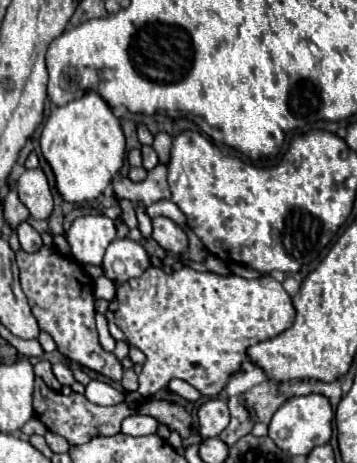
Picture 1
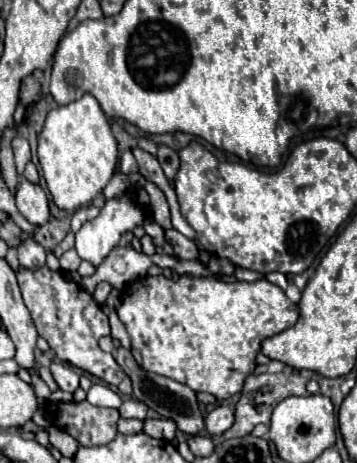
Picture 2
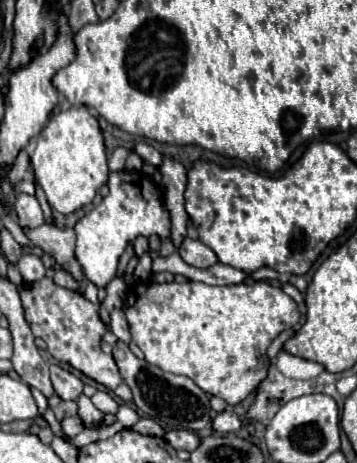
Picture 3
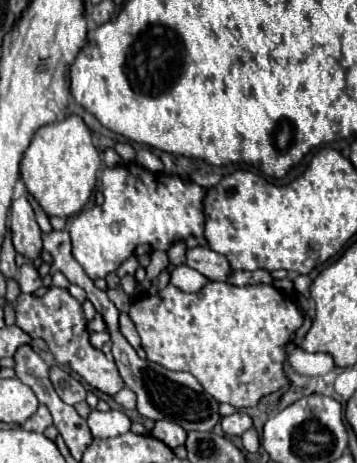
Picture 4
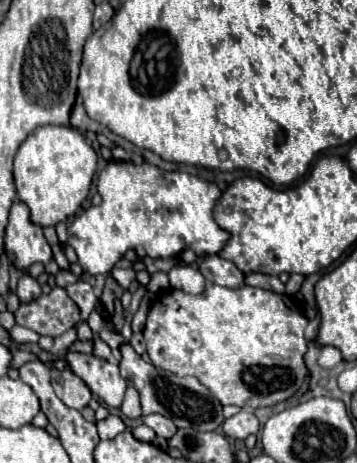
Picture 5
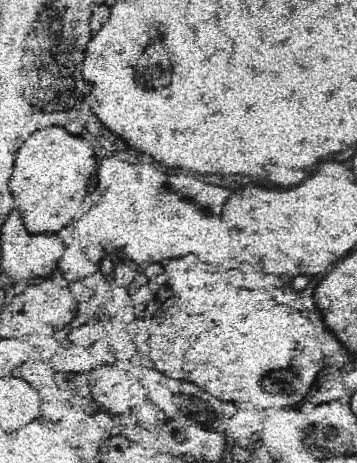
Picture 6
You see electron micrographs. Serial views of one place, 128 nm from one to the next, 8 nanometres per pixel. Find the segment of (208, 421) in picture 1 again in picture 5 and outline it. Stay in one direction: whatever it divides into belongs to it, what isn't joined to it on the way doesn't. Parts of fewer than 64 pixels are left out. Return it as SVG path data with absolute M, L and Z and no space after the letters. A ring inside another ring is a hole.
M240 410L236 416L224 420L222 430L232 440L244 440L250 434L258 434L260 424L258 424L258 418L254 416L254 412Z

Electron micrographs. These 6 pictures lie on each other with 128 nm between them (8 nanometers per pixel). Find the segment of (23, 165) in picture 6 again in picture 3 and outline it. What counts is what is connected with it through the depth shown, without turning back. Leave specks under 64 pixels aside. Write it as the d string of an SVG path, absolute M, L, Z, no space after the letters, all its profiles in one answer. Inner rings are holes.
M72 106L54 114L44 130L38 134L36 150L30 156L34 170L34 182L44 190L52 210L60 214L72 214L90 204L96 190L108 180L106 148L98 120L86 106Z

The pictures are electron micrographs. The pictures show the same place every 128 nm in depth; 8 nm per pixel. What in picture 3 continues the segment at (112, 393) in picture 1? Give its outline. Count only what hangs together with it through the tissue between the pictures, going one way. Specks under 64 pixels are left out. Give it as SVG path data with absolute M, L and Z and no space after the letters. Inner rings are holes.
M96 392L96 394L92 396L92 402L94 402L94 406L96 406L98 410L102 410L102 412L116 414L116 410L118 410L118 404L116 404L114 398L112 398L110 394L106 394L106 392Z

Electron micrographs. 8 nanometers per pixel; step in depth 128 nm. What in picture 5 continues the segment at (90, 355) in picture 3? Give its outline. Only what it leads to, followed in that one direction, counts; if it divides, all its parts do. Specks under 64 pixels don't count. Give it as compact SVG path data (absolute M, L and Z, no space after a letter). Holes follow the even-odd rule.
M54 286L50 294L42 294L32 304L20 304L14 316L20 326L26 326L40 336L58 336L70 326L76 326L80 310L64 288ZM68 352L66 362L74 370L74 374L78 374L88 384L88 388L100 402L112 408L120 408L128 384L120 376L120 368L116 364L78 352L76 354Z

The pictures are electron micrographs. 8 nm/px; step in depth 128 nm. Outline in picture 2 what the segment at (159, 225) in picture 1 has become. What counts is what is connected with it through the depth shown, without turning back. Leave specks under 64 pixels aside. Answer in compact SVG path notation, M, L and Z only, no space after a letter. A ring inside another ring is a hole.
M166 230L166 240L174 246L174 252L182 260L200 260L200 248L194 240L182 236L178 230Z

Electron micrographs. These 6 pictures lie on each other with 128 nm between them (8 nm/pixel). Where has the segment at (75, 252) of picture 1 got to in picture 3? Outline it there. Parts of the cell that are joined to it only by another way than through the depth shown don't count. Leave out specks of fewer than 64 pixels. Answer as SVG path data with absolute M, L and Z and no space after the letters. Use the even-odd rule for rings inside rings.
M110 172L108 176L108 196L84 214L76 226L76 260L82 264L84 274L90 282L96 286L106 286L114 276L118 268L118 258L126 250L130 242L134 242L138 236L158 236L160 240L170 236L170 212L164 204L164 190L148 176L142 172Z

